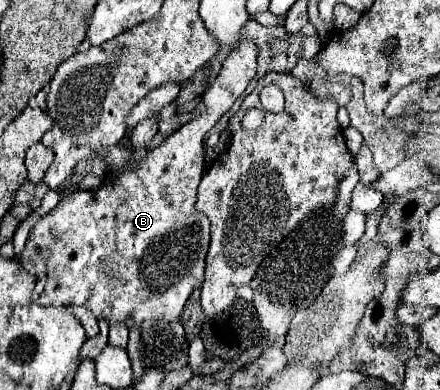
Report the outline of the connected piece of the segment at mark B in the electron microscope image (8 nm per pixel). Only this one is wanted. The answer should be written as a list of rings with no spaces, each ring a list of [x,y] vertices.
[[[243,38],[241,44],[225,58],[221,72],[203,94],[201,100],[205,110],[201,110],[195,120],[181,126],[161,146],[153,148],[141,162],[137,162],[137,170],[107,176],[99,190],[67,194],[61,198],[57,208],[53,208],[53,212],[45,214],[31,228],[19,262],[25,270],[37,276],[37,286],[33,292],[33,300],[37,304],[77,304],[109,322],[127,322],[127,318],[133,318],[141,330],[153,330],[153,326],[169,324],[181,316],[189,294],[205,280],[203,268],[209,248],[209,220],[195,208],[195,194],[205,168],[203,136],[233,106],[257,74],[257,54],[257,44]]]

